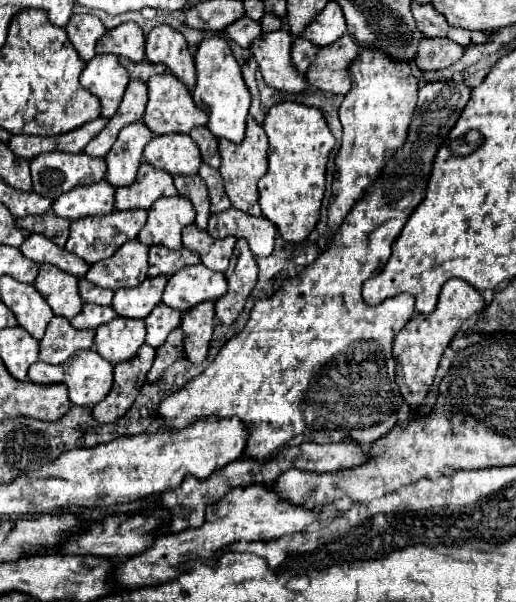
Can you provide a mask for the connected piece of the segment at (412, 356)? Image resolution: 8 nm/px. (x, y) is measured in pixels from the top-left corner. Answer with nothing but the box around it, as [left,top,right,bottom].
[393,279,485,409]

